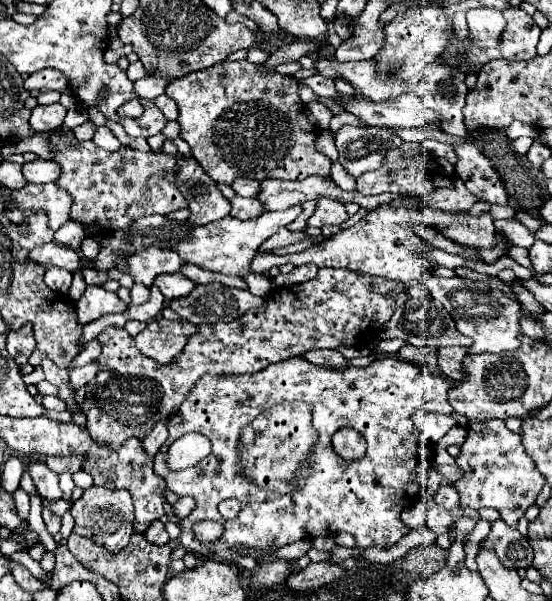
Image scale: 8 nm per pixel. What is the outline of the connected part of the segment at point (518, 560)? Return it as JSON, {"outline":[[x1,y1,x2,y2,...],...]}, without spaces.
{"outline":[[497,520,491,526,489,536,481,542,481,546,491,546,495,554,499,554,503,566,507,568,529,568,533,560,533,550,529,540,517,530,507,526,503,520]]}

